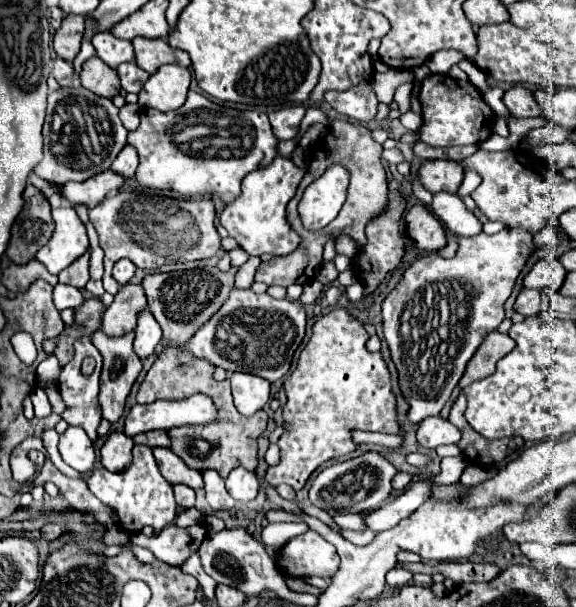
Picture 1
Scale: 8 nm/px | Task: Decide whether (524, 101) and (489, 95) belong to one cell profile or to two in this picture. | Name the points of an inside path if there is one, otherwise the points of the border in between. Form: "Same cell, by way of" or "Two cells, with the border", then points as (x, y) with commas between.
Two cells, with the border (505, 92), (502, 98), (502, 102), (506, 105), (506, 108), (508, 108), (511, 115)

